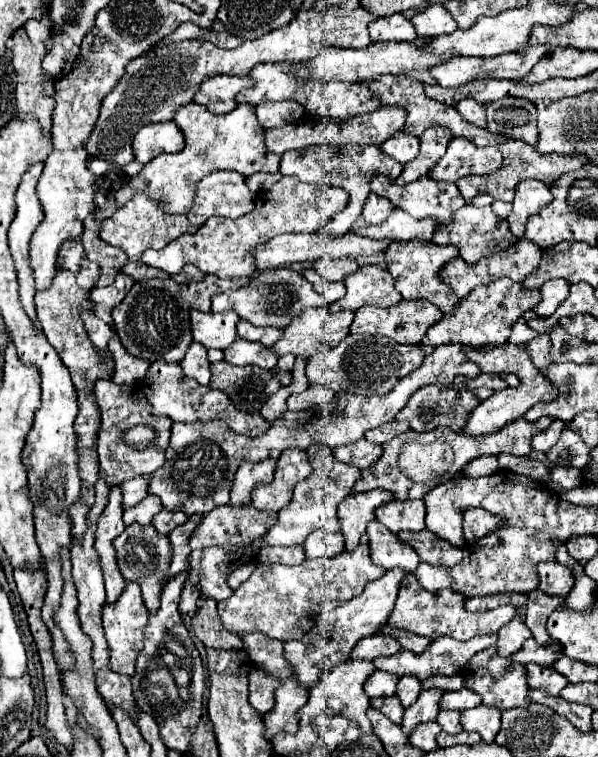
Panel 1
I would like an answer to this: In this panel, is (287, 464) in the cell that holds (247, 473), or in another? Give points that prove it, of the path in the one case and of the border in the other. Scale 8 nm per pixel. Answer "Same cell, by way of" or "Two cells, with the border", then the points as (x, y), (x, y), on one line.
Two cells, with the border (252, 505), (252, 494), (254, 488), (257, 488), (259, 485), (265, 483), (270, 483), (273, 480), (274, 470), (277, 462), (276, 456)

